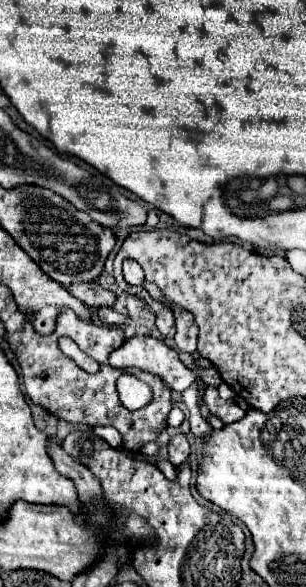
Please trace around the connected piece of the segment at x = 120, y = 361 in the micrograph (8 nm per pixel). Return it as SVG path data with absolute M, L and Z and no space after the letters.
M133 336L111 352L109 364L115 368L139 368L161 376L161 380L177 392L189 388L189 368L179 360L177 352L163 340L151 336Z

